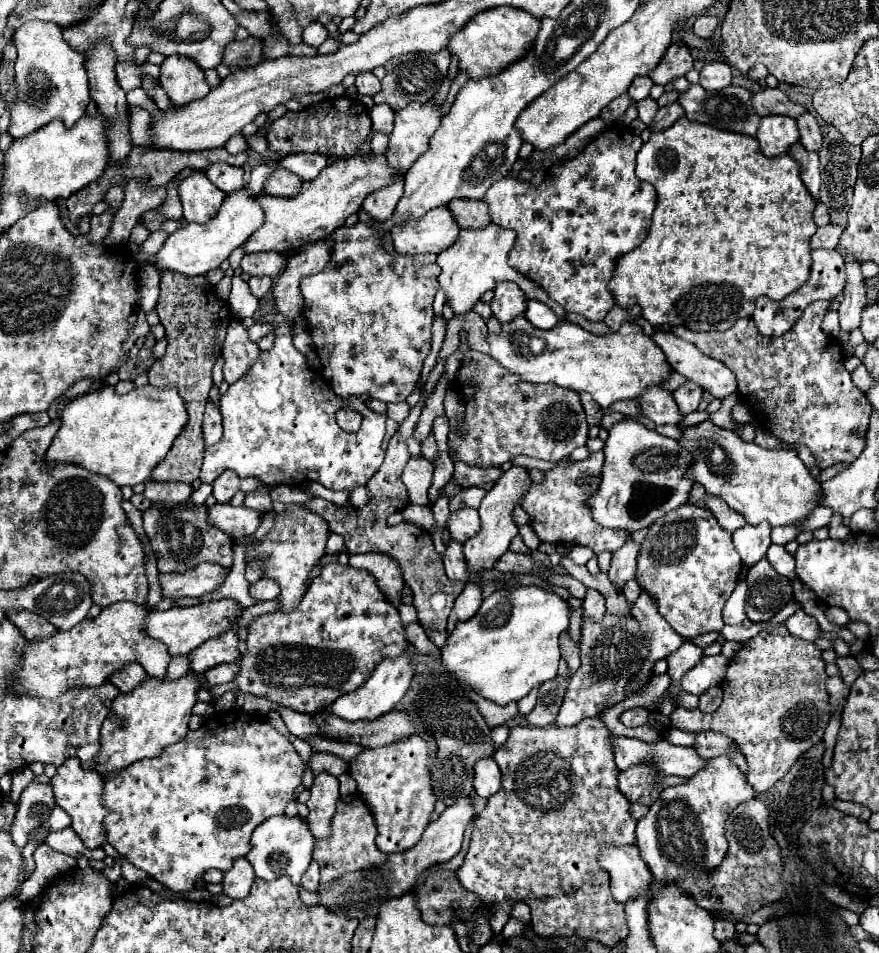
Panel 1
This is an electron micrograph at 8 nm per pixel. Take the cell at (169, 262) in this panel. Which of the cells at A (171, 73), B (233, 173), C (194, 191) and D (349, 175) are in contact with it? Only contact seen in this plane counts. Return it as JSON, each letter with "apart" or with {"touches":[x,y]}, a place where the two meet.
{"A":"apart","B":{"touches":[235,189]},"C":{"touches":[211,218]},"D":{"touches":[263,222]}}

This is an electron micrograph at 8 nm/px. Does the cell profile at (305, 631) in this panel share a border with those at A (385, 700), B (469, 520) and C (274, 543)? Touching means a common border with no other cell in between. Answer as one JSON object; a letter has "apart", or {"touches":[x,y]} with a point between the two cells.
{"A":{"touches":[368,679]},"B":"apart","C":{"touches":[299,602]}}

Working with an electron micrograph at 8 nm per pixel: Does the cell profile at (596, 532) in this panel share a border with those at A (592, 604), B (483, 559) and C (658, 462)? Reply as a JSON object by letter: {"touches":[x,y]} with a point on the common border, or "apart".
{"A":"apart","B":{"touches":[525,493]},"C":{"touches":[594,493]}}

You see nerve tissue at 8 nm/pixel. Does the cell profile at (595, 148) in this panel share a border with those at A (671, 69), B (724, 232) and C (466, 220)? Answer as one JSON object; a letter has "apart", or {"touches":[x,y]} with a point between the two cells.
{"A":"apart","B":{"touches":[649,226]},"C":{"touches":[488,210]}}

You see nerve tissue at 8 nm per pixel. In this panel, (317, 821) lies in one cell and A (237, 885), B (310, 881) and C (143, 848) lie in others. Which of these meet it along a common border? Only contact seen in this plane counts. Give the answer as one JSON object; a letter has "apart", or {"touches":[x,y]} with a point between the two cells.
{"A":"apart","B":"apart","C":{"touches":[327,773]}}

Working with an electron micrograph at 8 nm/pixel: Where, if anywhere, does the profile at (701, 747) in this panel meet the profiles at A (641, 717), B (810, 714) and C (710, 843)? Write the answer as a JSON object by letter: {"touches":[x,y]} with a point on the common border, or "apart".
{"A":"apart","B":{"touches":[720,733]},"C":{"touches":[717,757]}}

